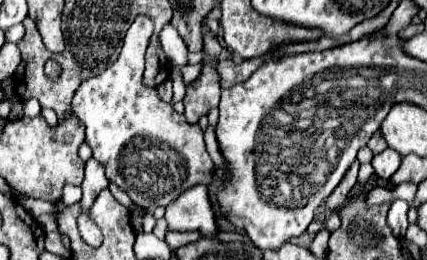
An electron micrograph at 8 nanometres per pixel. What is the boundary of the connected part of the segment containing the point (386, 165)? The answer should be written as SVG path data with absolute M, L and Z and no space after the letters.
M385 148L381 154L377 154L377 156L373 158L371 164L373 164L373 170L375 170L375 174L377 174L379 178L389 180L389 178L397 172L397 168L399 168L399 164L401 164L401 156L399 156L395 150Z

